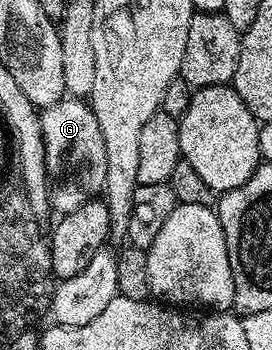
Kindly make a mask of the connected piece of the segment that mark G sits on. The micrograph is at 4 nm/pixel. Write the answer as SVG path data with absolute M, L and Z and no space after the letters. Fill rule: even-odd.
M66 96L60 102L50 102L40 111L41 127L43 128L43 144L45 145L45 167L47 172L52 176L49 188L49 205L58 215L67 212L75 212L75 208L79 208L83 204L94 201L104 191L105 181L107 180L107 144L103 144L103 132L99 132L99 120L95 120L95 112L88 101L82 100L77 96ZM57 154L65 154L65 159L57 166Z

